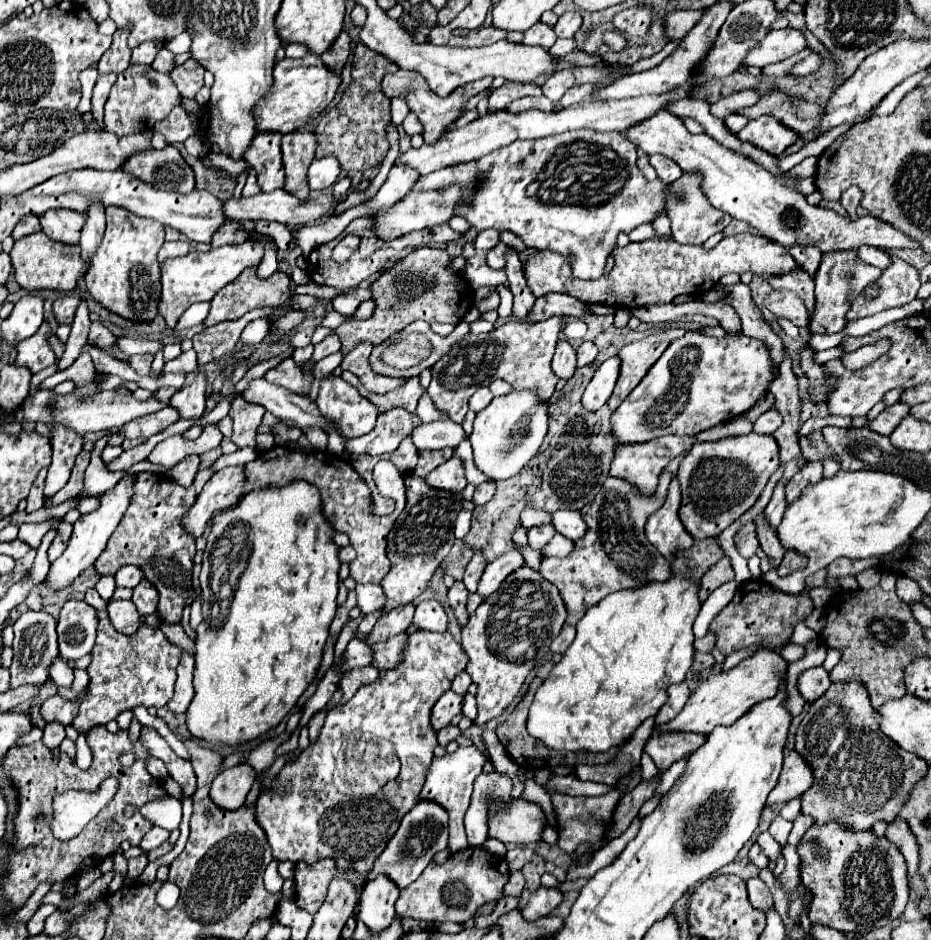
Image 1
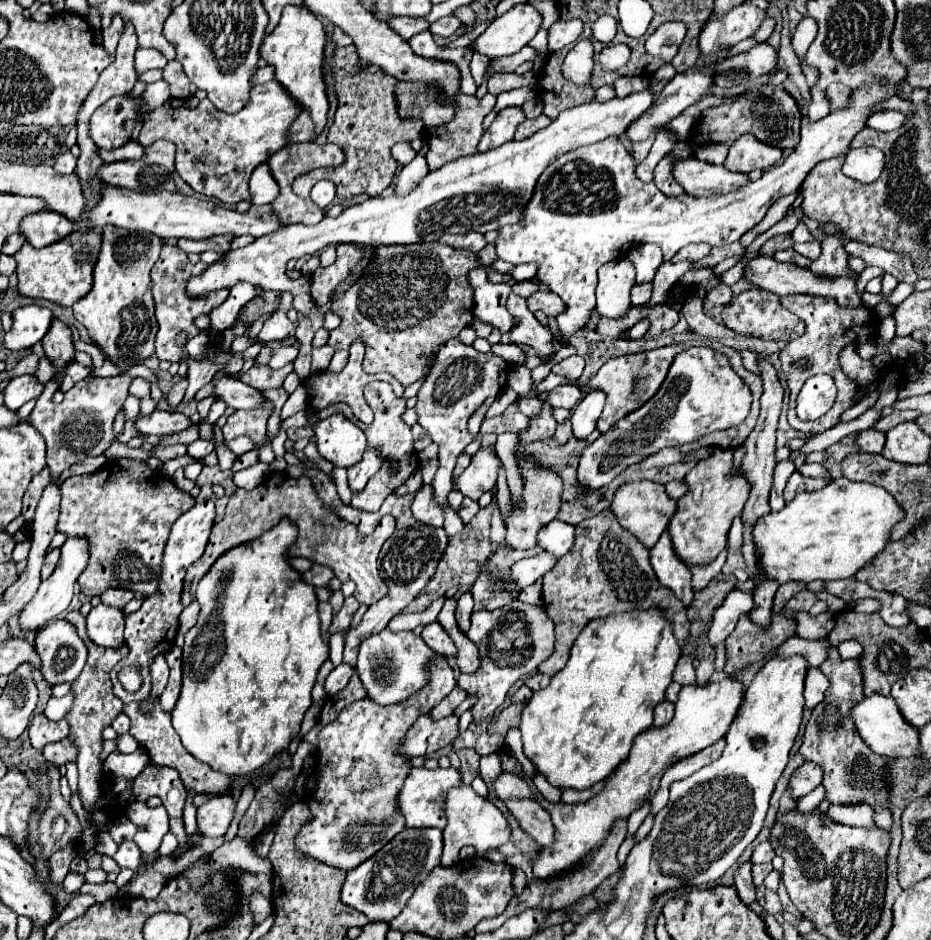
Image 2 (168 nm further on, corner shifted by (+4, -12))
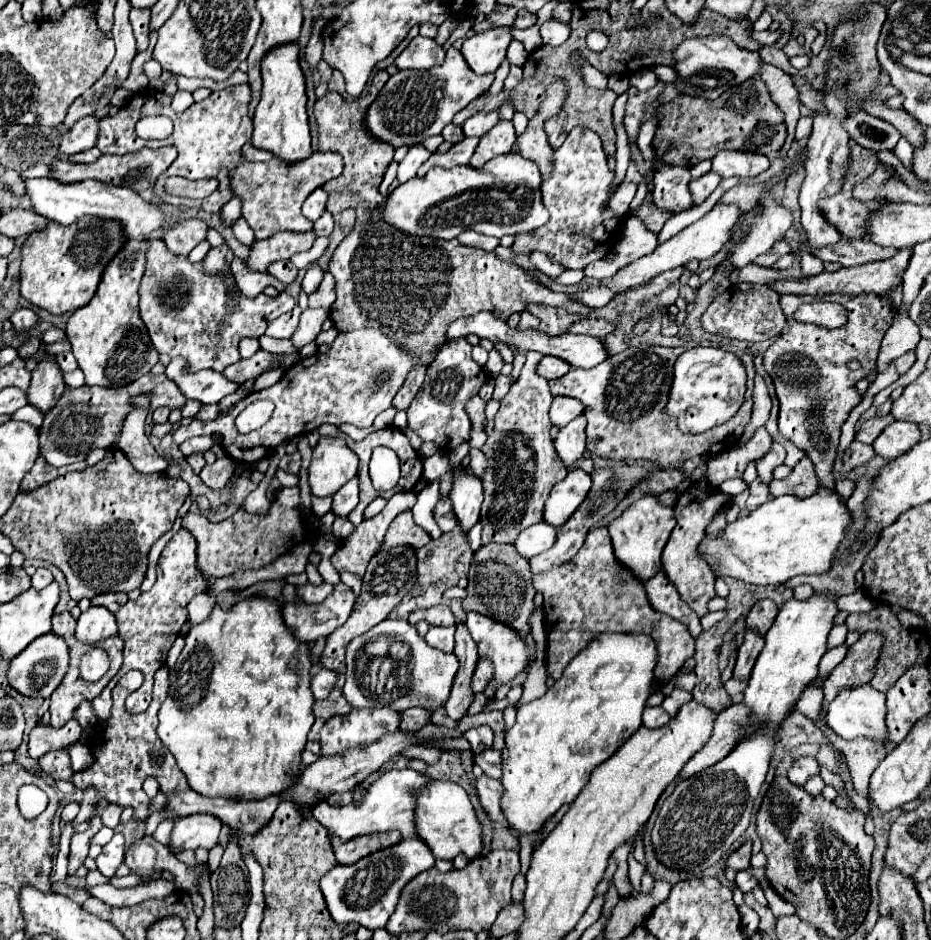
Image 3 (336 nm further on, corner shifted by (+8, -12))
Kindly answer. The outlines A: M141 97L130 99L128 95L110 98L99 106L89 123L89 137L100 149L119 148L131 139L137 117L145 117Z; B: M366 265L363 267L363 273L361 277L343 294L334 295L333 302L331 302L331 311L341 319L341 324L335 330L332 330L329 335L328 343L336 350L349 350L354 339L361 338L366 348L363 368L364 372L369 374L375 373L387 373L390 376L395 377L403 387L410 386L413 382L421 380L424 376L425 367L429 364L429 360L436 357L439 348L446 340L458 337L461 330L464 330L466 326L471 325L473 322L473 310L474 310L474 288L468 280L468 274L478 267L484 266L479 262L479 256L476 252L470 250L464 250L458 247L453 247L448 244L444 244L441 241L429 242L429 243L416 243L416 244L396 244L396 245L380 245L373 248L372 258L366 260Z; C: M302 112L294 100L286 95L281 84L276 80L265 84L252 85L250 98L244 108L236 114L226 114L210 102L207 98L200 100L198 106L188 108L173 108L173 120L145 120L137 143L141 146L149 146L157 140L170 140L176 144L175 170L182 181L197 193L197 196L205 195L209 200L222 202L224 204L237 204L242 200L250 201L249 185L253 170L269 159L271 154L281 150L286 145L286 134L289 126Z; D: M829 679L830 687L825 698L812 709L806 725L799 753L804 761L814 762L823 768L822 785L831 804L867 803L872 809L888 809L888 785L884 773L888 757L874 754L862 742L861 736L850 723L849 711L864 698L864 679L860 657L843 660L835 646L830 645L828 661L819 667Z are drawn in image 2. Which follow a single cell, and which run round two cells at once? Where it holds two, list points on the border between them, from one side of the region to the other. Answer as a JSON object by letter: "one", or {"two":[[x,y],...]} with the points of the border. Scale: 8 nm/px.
{"A":"one","B":"one","C":"one","D":"one"}

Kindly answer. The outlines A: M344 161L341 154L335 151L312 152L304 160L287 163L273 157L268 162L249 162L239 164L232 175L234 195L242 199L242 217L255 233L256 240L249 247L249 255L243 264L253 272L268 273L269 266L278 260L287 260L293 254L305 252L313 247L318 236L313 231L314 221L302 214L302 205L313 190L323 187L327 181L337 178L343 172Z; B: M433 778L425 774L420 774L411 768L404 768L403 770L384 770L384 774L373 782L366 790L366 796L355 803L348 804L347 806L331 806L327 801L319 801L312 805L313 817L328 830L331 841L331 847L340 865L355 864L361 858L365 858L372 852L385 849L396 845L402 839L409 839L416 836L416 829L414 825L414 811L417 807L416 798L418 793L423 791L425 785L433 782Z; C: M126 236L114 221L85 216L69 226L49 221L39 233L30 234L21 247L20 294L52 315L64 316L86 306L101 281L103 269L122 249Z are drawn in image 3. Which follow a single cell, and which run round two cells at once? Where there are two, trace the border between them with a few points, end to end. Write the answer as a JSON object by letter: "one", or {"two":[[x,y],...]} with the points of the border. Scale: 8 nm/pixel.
{"A":{"two":[[312,229],[304,232],[291,232],[284,229],[262,240],[256,240]]},"B":{"two":[[331,836],[349,840],[368,833],[397,830],[402,838]]},"C":"one"}

